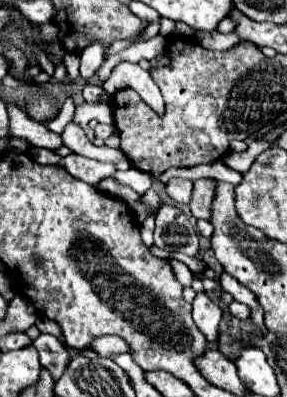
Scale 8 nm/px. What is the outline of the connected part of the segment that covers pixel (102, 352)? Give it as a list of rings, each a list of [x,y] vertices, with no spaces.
[[[102,335],[92,339],[90,347],[86,347],[90,351],[96,351],[100,357],[112,357],[112,355],[120,355],[120,353],[128,353],[130,347],[124,339],[116,337],[116,335]]]

